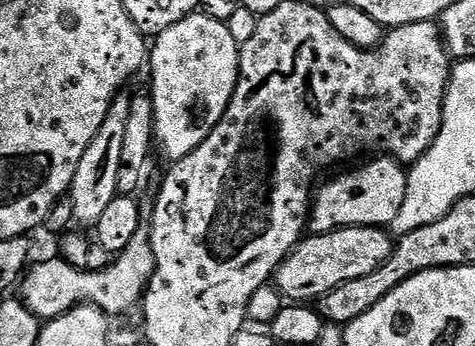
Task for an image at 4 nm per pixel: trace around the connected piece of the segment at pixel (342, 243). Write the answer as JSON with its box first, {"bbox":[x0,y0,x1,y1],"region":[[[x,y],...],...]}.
{"bbox":[272,225,395,303],"region":[[[376,225],[314,233],[298,242],[298,246],[282,261],[272,281],[287,302],[314,303],[319,297],[328,295],[328,291],[340,287],[340,283],[348,283],[348,279],[372,275],[376,267],[394,254],[395,248],[395,238],[385,228]]]}

